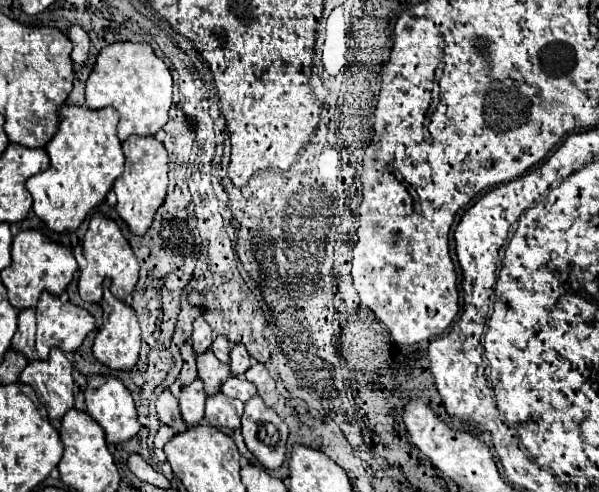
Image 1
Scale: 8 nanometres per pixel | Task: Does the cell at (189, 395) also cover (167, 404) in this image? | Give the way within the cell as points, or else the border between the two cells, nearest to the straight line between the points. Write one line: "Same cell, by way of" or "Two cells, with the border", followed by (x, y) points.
Two cells, with the border (178, 400), (182, 418), (184, 419), (184, 422), (187, 424), (187, 427)

